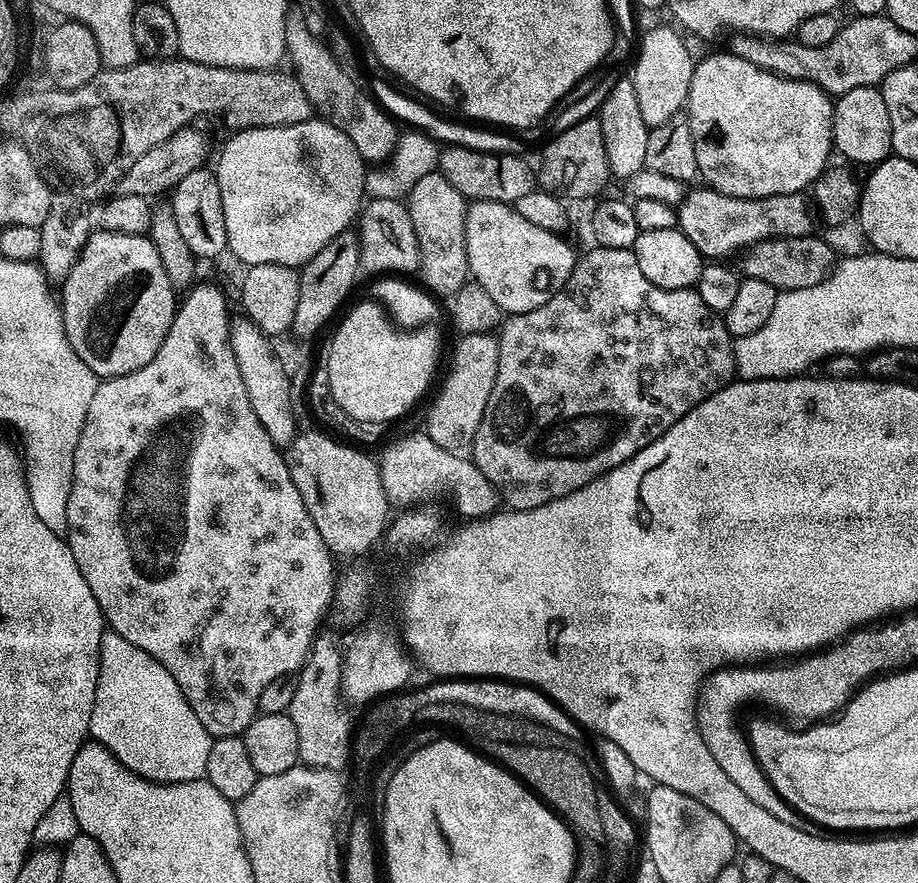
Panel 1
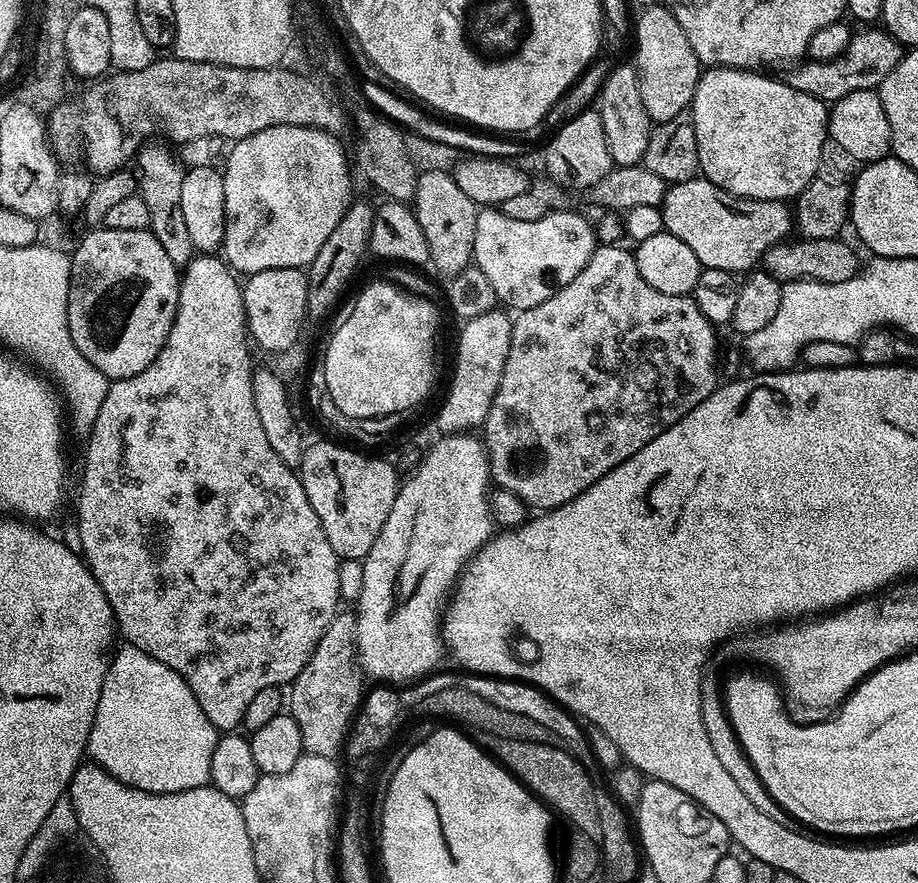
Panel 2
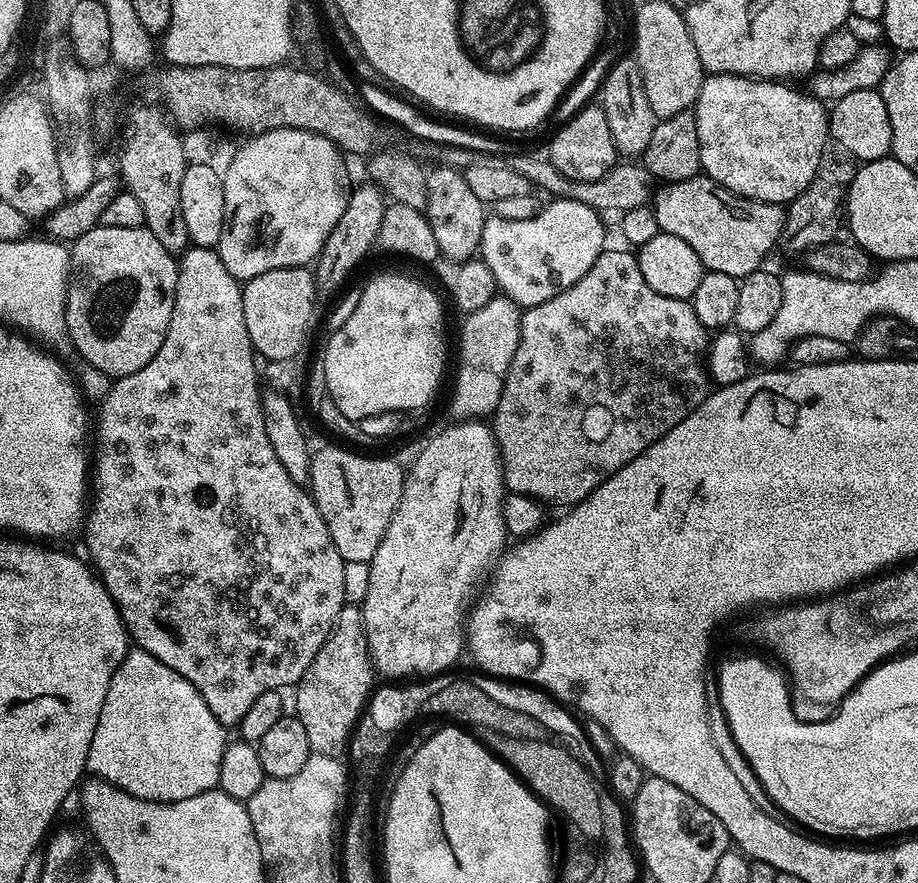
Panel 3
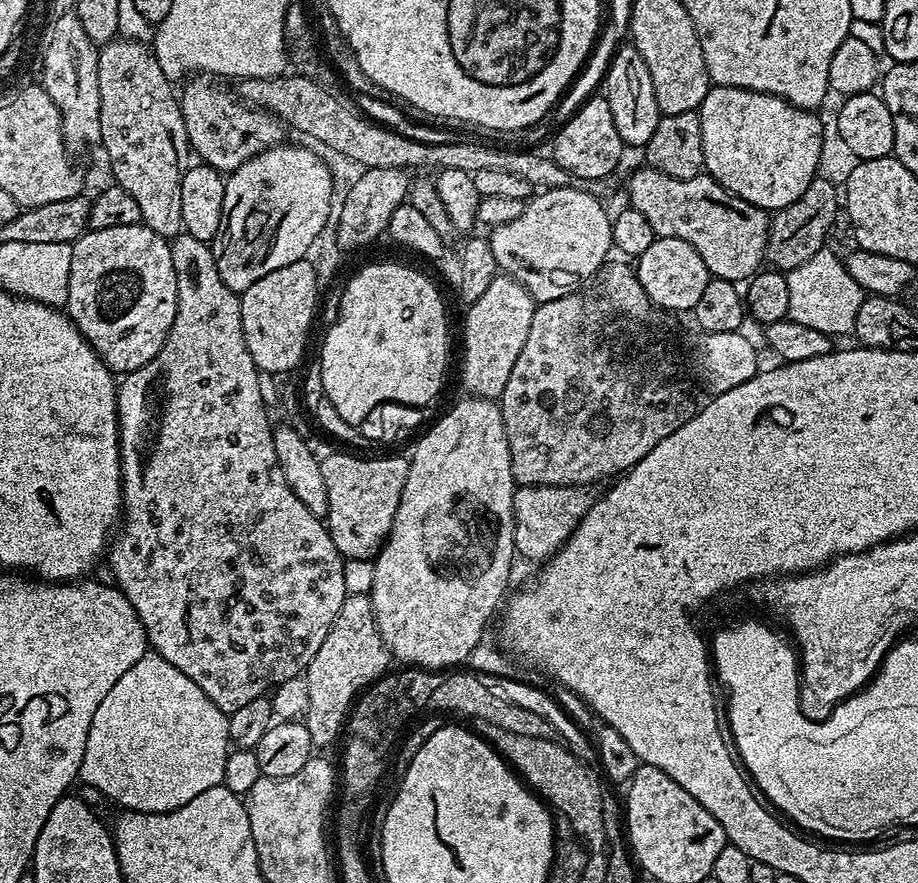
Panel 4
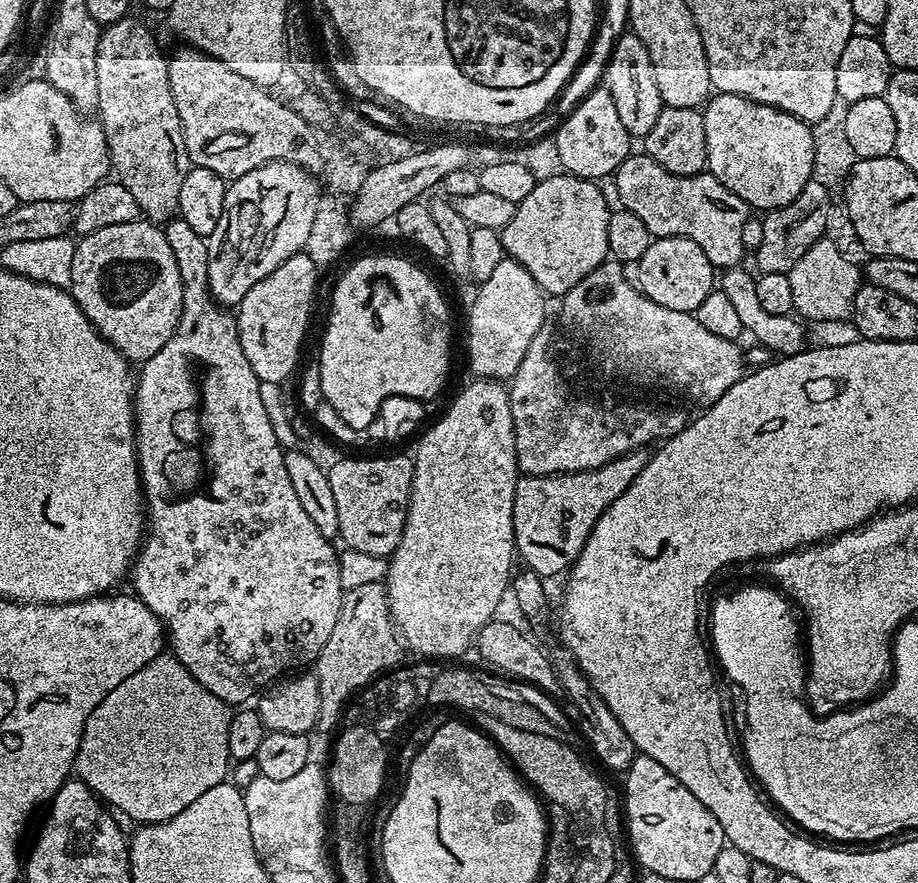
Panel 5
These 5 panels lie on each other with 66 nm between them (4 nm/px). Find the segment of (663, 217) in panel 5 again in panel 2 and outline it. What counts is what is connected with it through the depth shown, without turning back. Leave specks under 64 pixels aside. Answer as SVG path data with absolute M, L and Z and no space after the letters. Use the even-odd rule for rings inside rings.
M703 178L673 184L662 205L664 231L682 238L704 268L744 274L755 269L775 244L789 239L794 212L783 200L748 200Z

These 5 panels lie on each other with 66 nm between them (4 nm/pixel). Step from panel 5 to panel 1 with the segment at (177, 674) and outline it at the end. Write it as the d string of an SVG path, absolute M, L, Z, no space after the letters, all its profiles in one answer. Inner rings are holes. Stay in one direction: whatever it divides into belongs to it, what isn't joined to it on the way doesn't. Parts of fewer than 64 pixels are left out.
M105 631L100 647L100 677L98 690L94 694L94 714L90 714L89 737L102 745L118 762L140 776L143 780L153 780L156 784L177 784L191 780L205 779L206 762L214 737L198 722L198 714L186 702L178 682L146 650L138 650L134 642L126 642L116 632Z

